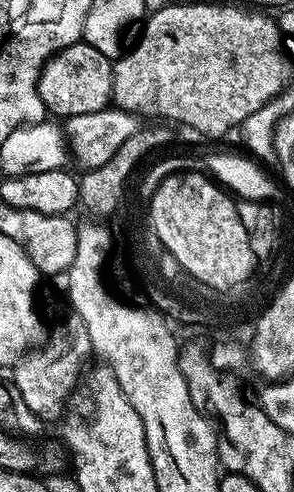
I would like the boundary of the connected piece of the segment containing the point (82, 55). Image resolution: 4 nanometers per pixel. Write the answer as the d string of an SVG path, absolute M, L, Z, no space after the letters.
M83 42L66 46L57 56L52 56L45 62L40 75L38 94L45 109L53 117L67 118L74 114L94 114L109 107L113 103L112 66L113 61L109 56L102 54L102 50L94 50L94 46Z

